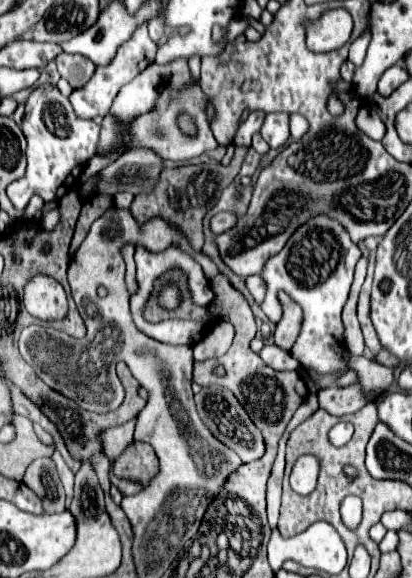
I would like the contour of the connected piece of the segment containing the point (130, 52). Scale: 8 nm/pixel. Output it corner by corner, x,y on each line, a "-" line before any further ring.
143,25
141,29
135,31
135,35
123,43
119,49
117,49
117,55
113,57
113,61
109,65
103,65
103,67
97,67
93,77
79,89
75,89
71,95
69,95
69,101
77,113
77,117
81,119
95,119
97,115
105,117
109,113
109,107
115,99
115,95
119,93
119,89
129,83
135,75
139,75
147,65
153,63
155,59
155,53
157,53
157,45
151,41
149,33
147,33
147,27

